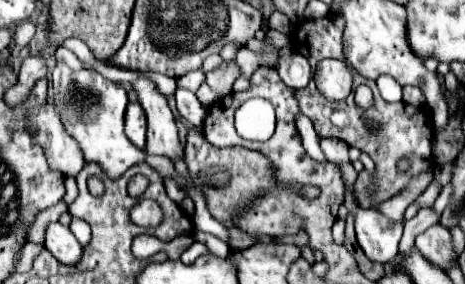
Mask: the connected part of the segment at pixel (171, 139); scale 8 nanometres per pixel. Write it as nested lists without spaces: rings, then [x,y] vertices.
[[[140,77],[132,87],[138,93],[138,103],[144,107],[148,117],[146,153],[168,157],[174,163],[184,161],[184,147],[178,139],[176,121],[166,97],[160,95],[154,83],[150,83],[144,77]]]

